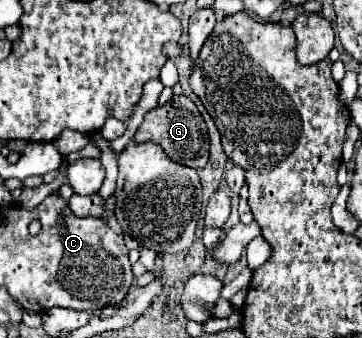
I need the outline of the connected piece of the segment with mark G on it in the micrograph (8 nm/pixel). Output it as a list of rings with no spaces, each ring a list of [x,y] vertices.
[[[176,96],[164,106],[156,106],[144,116],[144,122],[134,134],[134,142],[154,142],[164,148],[166,156],[182,166],[204,168],[208,162],[208,130],[202,120],[202,114],[188,96]]]

